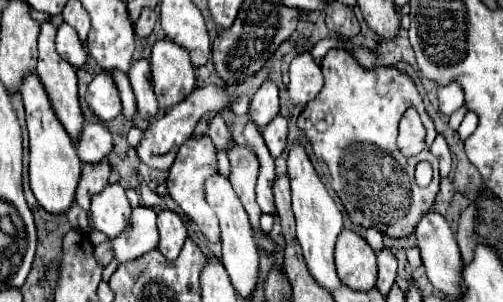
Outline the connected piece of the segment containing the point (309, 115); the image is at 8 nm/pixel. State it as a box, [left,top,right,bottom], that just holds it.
[298,48,440,238]

